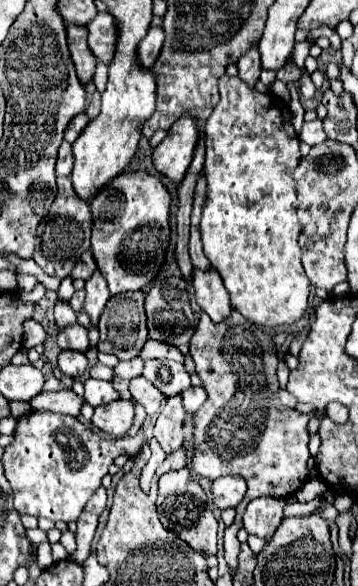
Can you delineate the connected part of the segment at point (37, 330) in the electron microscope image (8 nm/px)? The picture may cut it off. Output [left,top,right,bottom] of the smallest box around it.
[23,318,49,350]

